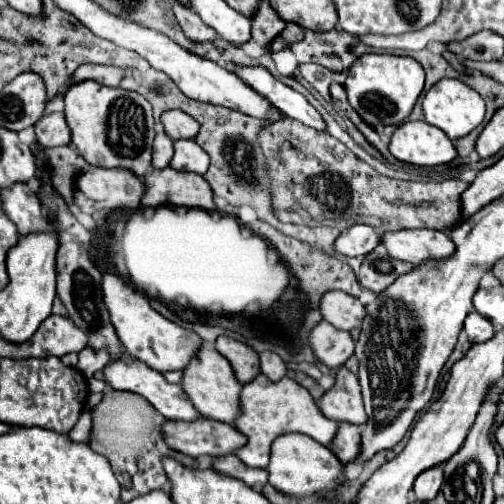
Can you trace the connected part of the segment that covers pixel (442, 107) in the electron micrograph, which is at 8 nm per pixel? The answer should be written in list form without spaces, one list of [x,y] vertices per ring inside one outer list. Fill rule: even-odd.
[[[444,78],[440,82],[436,82],[424,96],[422,100],[422,108],[424,108],[424,118],[428,124],[440,128],[450,140],[458,140],[466,134],[470,134],[478,124],[482,124],[484,114],[486,114],[486,106],[482,96],[472,90],[470,86],[466,86],[460,80],[450,80]]]

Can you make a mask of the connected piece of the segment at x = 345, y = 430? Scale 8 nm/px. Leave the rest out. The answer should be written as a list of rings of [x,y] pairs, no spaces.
[[[342,422],[330,444],[330,450],[342,460],[342,464],[354,462],[362,452],[362,428]]]

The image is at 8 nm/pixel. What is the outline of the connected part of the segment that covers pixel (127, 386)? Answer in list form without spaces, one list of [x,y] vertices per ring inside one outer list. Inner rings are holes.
[[[124,354],[122,358],[118,360],[112,360],[106,368],[104,368],[104,376],[108,380],[108,386],[110,388],[116,388],[116,390],[130,390],[130,392],[136,392],[136,394],[142,394],[164,418],[168,420],[184,420],[184,422],[194,422],[198,418],[202,418],[202,414],[198,410],[194,410],[194,404],[190,402],[190,398],[186,396],[184,388],[180,384],[170,384],[166,382],[166,378],[152,370],[150,366],[146,366],[144,362],[138,362],[134,358],[130,358],[130,354]]]

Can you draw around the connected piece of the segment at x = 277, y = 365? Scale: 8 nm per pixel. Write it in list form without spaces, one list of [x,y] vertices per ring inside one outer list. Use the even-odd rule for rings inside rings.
[[[274,352],[260,354],[260,368],[262,368],[262,374],[266,374],[270,380],[280,380],[286,374],[286,364]]]

